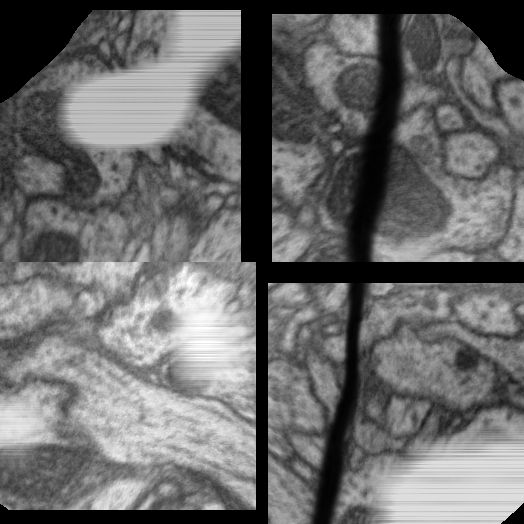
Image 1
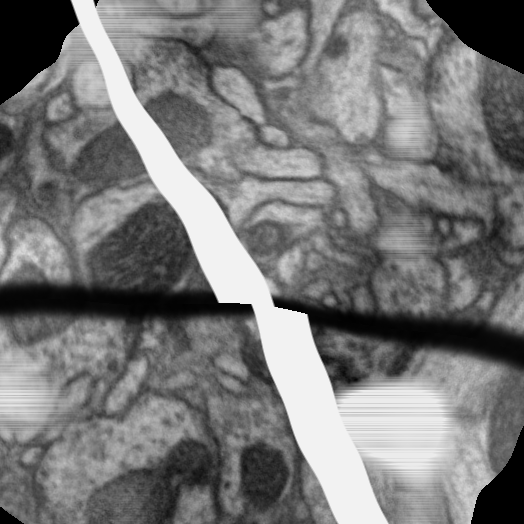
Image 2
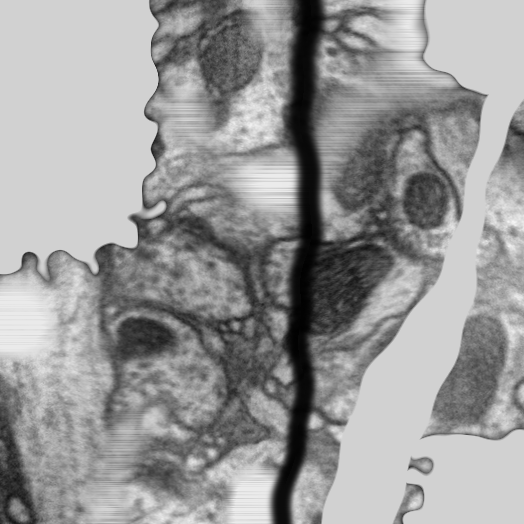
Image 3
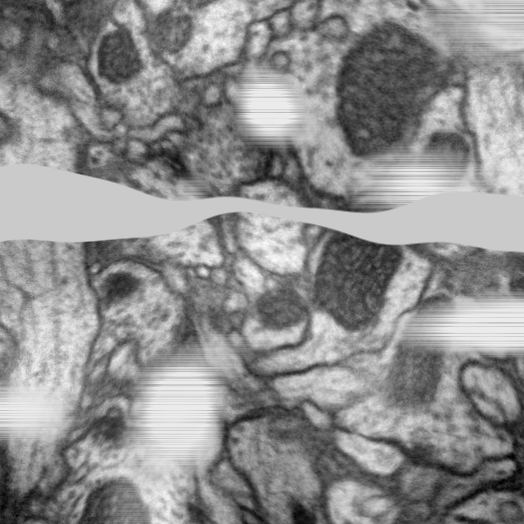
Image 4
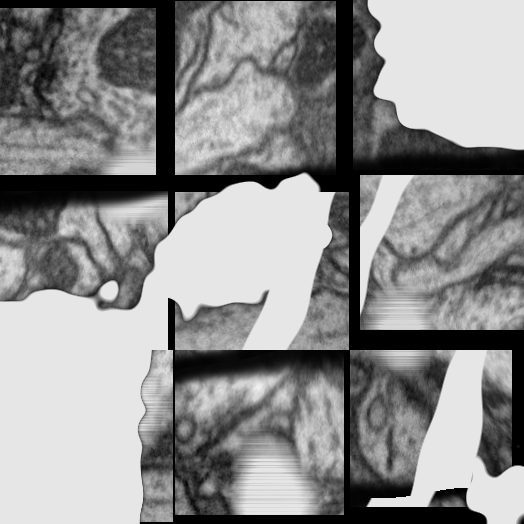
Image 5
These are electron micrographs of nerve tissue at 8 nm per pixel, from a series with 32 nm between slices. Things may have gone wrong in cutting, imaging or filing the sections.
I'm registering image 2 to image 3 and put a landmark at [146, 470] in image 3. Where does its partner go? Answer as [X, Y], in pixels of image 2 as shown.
[502, 253]

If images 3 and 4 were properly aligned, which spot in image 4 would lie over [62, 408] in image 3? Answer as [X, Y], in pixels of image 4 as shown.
[56, 363]

